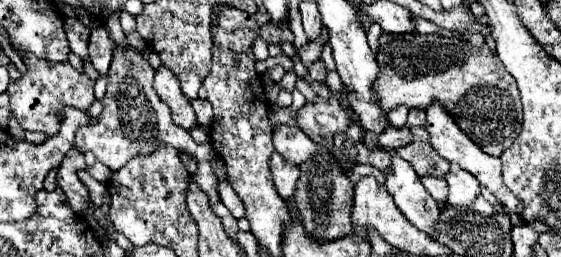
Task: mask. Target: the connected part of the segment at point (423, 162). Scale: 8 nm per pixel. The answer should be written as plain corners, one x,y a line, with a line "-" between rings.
412,128
414,140
412,144
398,148
396,152
410,162
410,166
416,170
418,176
446,176
450,164
434,152
434,148
428,144
428,132
424,128

